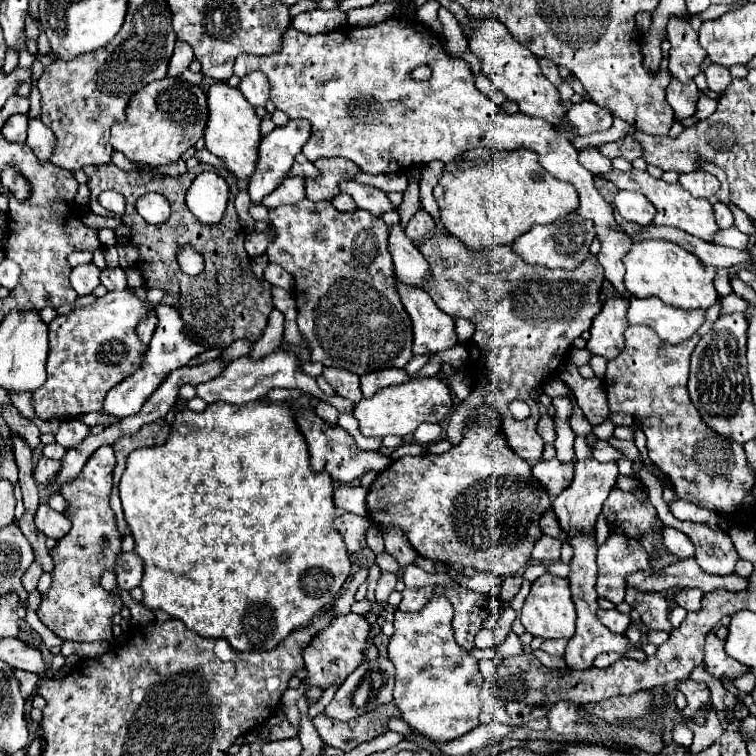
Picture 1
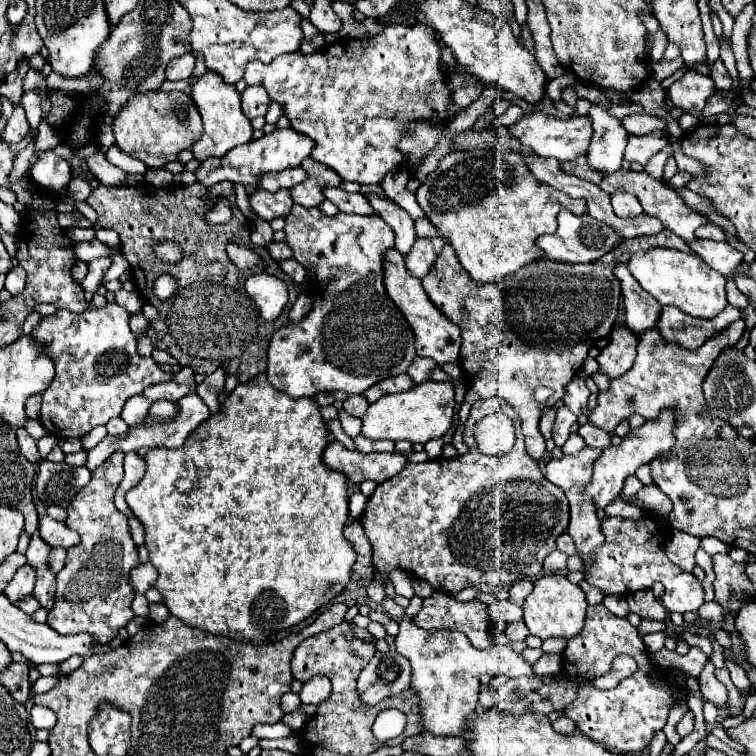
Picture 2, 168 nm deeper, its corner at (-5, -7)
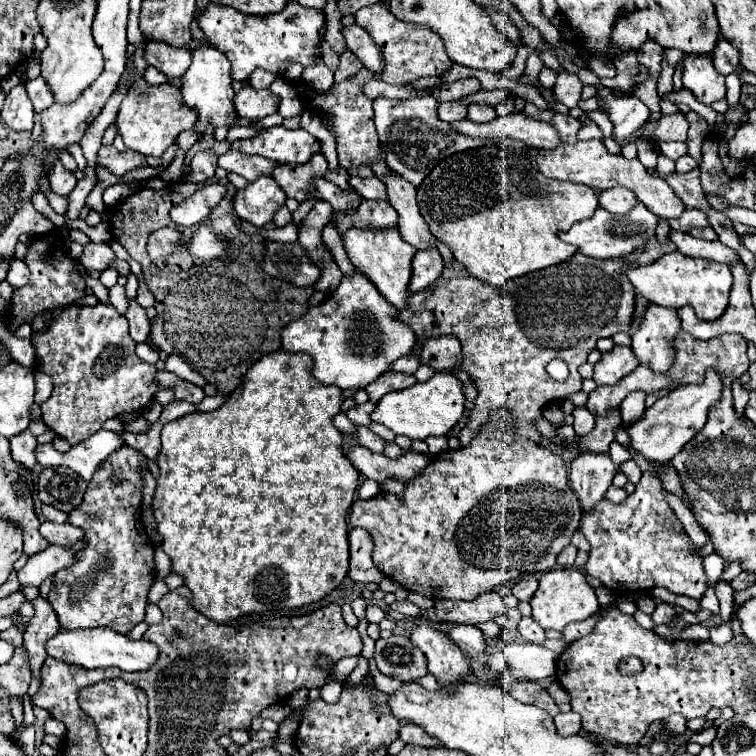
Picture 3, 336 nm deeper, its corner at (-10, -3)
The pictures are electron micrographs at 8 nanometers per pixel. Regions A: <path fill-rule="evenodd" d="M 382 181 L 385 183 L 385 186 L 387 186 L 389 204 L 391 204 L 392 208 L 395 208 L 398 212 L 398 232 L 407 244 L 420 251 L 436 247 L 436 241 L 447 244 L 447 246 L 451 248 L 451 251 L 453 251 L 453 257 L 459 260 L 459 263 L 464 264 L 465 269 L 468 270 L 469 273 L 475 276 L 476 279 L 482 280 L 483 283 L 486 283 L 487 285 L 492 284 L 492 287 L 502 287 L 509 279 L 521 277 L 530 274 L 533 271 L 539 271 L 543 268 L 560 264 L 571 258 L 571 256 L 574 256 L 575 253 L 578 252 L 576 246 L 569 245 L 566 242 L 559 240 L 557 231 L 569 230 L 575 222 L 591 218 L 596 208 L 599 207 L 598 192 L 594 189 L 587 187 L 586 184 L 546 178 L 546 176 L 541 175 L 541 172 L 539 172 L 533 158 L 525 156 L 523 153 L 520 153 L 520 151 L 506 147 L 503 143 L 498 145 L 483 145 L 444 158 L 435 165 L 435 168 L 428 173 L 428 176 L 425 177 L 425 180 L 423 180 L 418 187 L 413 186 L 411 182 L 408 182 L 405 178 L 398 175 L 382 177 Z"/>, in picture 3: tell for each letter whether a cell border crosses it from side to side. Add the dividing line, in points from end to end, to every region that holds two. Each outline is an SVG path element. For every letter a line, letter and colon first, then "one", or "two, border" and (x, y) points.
A: two, border (416, 187), (415, 199), (417, 207), (430, 233), (436, 240)

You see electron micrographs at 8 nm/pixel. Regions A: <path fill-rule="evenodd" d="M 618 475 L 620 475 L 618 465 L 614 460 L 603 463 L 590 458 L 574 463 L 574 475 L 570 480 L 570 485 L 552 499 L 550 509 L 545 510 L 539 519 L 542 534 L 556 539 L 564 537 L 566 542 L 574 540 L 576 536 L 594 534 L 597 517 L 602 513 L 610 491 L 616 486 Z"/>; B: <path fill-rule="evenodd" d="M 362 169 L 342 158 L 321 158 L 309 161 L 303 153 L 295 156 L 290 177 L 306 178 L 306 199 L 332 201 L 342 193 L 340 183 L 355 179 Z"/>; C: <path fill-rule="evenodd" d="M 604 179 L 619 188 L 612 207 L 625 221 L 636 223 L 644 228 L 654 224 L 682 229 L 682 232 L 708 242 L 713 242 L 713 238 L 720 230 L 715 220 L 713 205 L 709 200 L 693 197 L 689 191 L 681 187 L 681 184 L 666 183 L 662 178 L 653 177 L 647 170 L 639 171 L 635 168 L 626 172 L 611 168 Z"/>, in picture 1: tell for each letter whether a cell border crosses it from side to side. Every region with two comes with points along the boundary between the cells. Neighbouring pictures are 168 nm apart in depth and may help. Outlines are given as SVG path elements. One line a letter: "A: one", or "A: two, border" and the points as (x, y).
A: two, border (551, 507), (551, 511), (557, 521), (557, 527), (563, 536)
B: two, border (314, 162), (313, 164), (320, 174), (306, 179)
C: two, border (619, 190), (625, 189), (640, 192), (652, 204), (655, 210), (652, 219), (653, 223)

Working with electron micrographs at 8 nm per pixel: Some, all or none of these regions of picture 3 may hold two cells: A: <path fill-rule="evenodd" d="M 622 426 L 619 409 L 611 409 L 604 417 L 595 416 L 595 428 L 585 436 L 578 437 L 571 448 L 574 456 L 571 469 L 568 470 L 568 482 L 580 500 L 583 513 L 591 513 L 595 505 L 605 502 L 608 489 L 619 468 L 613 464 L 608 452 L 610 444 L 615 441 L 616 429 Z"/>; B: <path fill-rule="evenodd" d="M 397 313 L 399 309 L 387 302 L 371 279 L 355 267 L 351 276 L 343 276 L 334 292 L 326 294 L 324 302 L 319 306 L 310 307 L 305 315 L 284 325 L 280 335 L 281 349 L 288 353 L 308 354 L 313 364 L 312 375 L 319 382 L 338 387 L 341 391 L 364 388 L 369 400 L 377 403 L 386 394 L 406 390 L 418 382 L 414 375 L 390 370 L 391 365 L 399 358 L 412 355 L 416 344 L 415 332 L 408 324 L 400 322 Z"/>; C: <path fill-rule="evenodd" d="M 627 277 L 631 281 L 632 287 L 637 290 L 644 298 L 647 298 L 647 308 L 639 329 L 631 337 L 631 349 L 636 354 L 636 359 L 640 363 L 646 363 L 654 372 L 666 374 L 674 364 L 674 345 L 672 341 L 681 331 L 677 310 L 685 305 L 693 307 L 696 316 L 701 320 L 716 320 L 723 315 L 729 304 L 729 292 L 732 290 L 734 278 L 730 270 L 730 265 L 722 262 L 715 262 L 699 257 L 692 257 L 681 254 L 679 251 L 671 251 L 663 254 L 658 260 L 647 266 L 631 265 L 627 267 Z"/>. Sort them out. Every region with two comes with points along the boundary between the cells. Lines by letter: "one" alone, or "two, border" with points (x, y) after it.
A: two, border (607, 454), (586, 451), (576, 457)
B: two, border (389, 370), (379, 375), (366, 388)
C: two, border (648, 301), (655, 301), (676, 310)

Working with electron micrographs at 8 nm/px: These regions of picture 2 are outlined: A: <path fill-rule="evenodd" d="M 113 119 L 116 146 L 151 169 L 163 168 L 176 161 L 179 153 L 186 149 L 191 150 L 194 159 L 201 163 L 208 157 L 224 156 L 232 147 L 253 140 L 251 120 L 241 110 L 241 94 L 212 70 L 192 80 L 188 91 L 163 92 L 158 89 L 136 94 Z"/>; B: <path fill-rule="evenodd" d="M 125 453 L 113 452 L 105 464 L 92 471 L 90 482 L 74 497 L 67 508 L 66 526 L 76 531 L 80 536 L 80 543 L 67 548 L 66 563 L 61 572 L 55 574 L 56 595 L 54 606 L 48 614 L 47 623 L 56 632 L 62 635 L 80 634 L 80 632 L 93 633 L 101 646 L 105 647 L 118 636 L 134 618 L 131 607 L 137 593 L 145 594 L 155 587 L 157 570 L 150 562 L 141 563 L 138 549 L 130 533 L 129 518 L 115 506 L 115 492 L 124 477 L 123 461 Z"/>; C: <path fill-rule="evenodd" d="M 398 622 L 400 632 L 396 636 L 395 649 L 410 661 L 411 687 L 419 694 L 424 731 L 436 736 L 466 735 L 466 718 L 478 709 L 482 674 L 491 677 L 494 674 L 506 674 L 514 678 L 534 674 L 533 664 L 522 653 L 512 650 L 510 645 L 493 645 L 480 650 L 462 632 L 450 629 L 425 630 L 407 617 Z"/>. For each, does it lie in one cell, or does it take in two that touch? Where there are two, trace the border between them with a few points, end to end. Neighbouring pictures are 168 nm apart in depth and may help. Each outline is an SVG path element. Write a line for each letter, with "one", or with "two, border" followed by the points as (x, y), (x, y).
A: two, border (188, 91), (188, 95), (197, 110), (202, 125), (201, 134), (189, 149)
B: two, border (141, 563), (129, 573), (130, 584), (137, 592)
C: one

